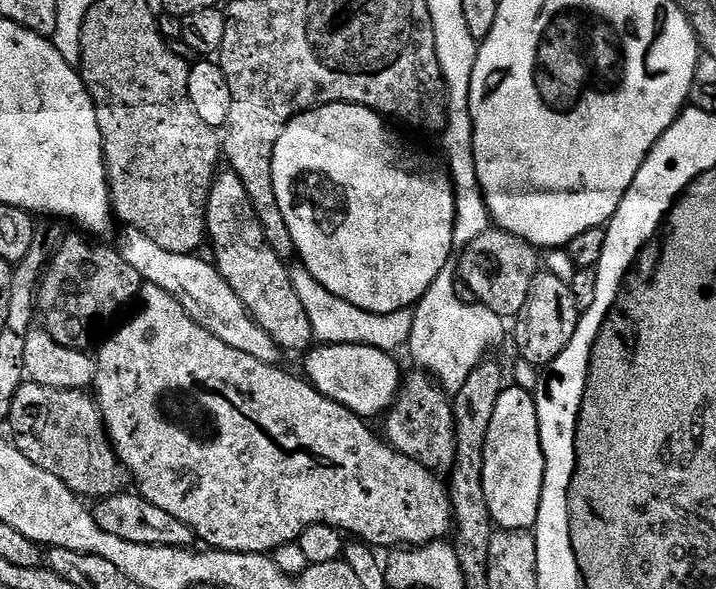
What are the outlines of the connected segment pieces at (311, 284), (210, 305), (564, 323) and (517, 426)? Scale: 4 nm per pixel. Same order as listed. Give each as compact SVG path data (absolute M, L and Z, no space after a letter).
M303 266L293 267L291 273L294 290L306 310L306 318L310 318L312 335L320 344L361 344L389 354L395 353L395 348L403 349L407 345L414 326L411 311L390 314L367 312L327 292Z
M127 231L124 246L120 248L121 256L126 258L134 270L138 270L141 281L158 286L166 290L179 304L214 338L222 338L226 346L234 350L242 350L242 354L250 354L250 358L258 358L263 364L276 364L281 349L270 338L270 334L244 309L244 303L230 290L220 273L217 272L215 263L207 259L199 260L199 255L174 254L170 250L162 250L162 246L150 242L150 238L141 232Z
M541 271L530 286L530 294L526 298L526 306L522 306L516 324L516 348L520 351L519 359L535 366L547 366L555 362L558 354L570 346L570 338L574 338L574 330L578 330L578 322L582 315L581 305L576 305L573 285L559 281L554 274Z
M519 386L505 387L494 406L494 418L490 418L484 447L486 506L497 529L519 532L535 529L544 485L544 465L536 397Z

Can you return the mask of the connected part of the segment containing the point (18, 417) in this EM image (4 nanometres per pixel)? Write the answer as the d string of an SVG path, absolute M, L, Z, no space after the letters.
M24 382L14 394L12 409L7 423L12 424L11 439L16 449L34 466L46 470L46 474L54 474L71 491L81 498L89 496L92 502L105 500L107 496L119 496L125 491L124 483L129 483L130 477L123 464L116 458L112 442L104 430L104 418L95 399L84 390L57 390L50 386Z

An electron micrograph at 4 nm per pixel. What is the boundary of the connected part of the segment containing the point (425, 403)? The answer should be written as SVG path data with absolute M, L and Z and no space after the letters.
M415 370L403 377L400 393L384 420L383 439L389 448L416 460L423 468L451 469L456 453L456 423L449 393L445 392L427 372Z

